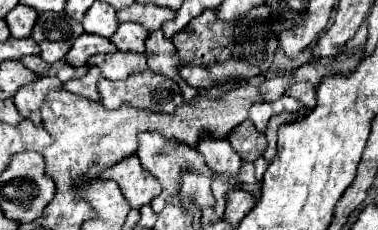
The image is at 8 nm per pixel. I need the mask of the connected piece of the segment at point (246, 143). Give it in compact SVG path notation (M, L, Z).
M253 126L245 134L239 134L237 138L233 138L233 130L231 130L229 142L231 142L231 146L235 146L235 150L243 158L243 162L255 162L263 154L263 150L267 146L265 136L255 132Z

